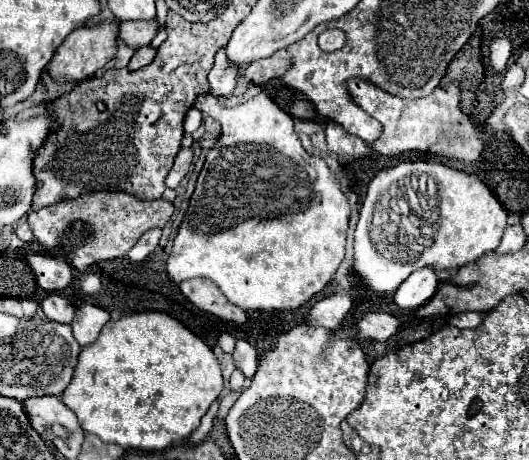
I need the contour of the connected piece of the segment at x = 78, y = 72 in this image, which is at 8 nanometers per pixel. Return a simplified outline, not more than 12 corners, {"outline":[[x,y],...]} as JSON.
{"outline":[[118,25],[80,27],[48,65],[56,83],[92,77],[114,57]]}

